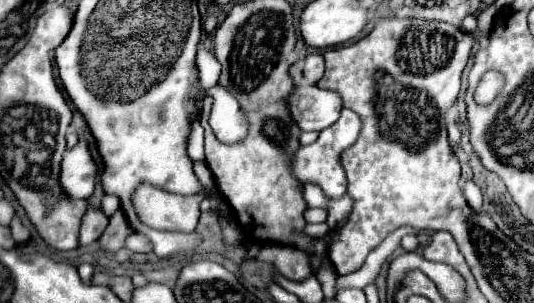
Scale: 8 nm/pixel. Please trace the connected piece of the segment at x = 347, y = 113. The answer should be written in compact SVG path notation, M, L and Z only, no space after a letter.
M344 108L338 122L334 126L322 130L314 144L300 146L294 152L294 158L292 158L292 174L294 174L294 178L300 180L300 182L318 184L328 198L342 198L346 194L346 174L344 174L342 166L340 166L340 154L342 154L342 150L346 150L348 146L352 146L356 142L358 132L360 132L360 118L352 110Z

